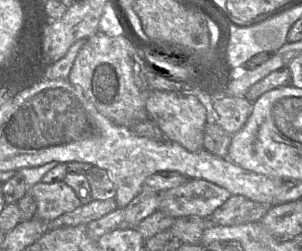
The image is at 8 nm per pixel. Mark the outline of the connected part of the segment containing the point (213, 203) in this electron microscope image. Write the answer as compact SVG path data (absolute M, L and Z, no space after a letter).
M188 179L185 183L161 193L158 209L176 218L199 216L210 219L214 211L224 204L232 194L225 188L204 179Z

